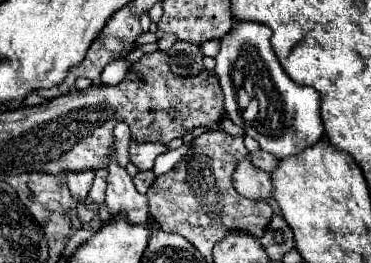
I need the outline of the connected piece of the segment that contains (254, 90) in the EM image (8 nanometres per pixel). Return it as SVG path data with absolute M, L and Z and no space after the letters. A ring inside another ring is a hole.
M237 22L233 28L219 40L221 48L219 54L215 56L217 62L217 76L219 76L219 86L223 90L225 98L225 112L229 120L245 130L247 136L255 138L265 152L271 152L277 158L285 158L291 154L297 154L301 148L307 148L323 138L323 124L319 116L319 94L315 88L301 86L289 78L289 74L283 70L279 64L273 48L271 48L271 30L265 24L255 24L255 22Z

